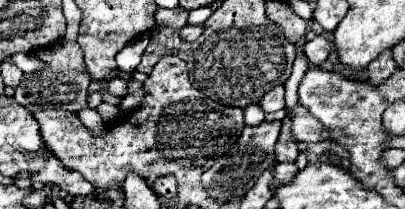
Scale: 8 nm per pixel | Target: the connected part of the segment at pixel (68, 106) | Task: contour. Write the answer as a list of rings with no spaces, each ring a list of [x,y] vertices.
[[[56,43],[48,49],[38,49],[36,51],[38,59],[42,59],[48,69],[40,73],[30,73],[24,75],[22,83],[16,87],[16,101],[24,105],[28,111],[36,113],[38,109],[64,109],[64,111],[80,111],[86,107],[88,99],[88,81],[92,79],[86,69],[84,69],[84,59],[82,59],[82,49],[78,43]]]

